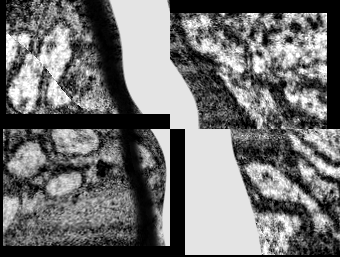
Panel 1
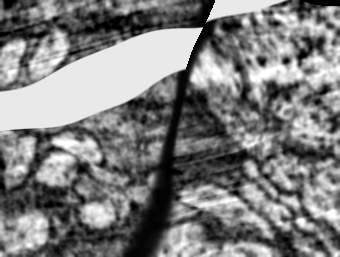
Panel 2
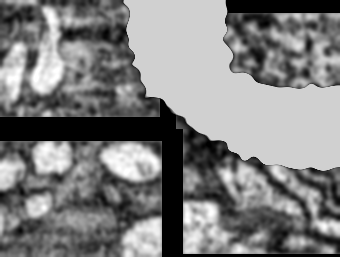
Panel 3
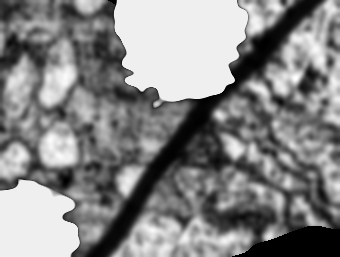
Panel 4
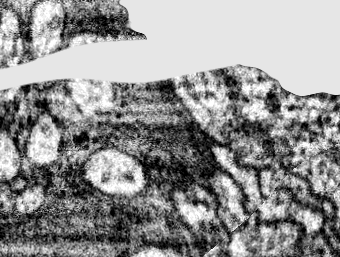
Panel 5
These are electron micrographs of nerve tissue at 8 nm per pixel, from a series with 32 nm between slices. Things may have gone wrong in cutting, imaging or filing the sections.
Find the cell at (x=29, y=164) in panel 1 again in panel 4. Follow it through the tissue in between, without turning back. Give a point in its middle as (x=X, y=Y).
(x=13, y=164)

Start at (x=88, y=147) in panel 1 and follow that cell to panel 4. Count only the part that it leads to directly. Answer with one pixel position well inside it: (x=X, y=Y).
(x=59, y=149)

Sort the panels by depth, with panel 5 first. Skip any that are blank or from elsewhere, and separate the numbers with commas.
5, 4, 3, 2, 1

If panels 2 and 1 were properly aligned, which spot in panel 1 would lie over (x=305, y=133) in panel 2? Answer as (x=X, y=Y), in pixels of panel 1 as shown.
(x=317, y=116)

